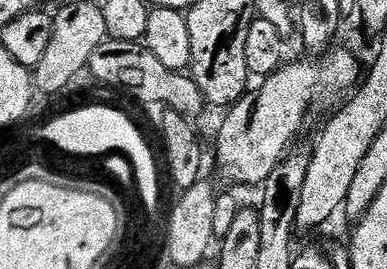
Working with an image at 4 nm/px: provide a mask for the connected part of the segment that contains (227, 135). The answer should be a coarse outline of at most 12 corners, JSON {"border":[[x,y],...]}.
{"border":[[350,52],[283,63],[225,113],[218,168],[265,185],[314,100],[359,83]]}

